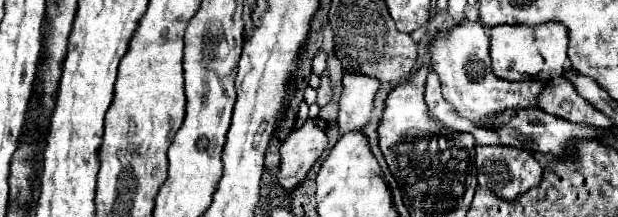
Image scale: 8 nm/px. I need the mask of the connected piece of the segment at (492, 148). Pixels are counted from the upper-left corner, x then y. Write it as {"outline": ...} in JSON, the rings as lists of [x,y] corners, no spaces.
{"outline":[[[477,145],[475,147],[475,167],[478,184],[493,189],[499,197],[513,201],[521,193],[541,183],[541,165],[527,149],[499,147],[499,145]]]}

